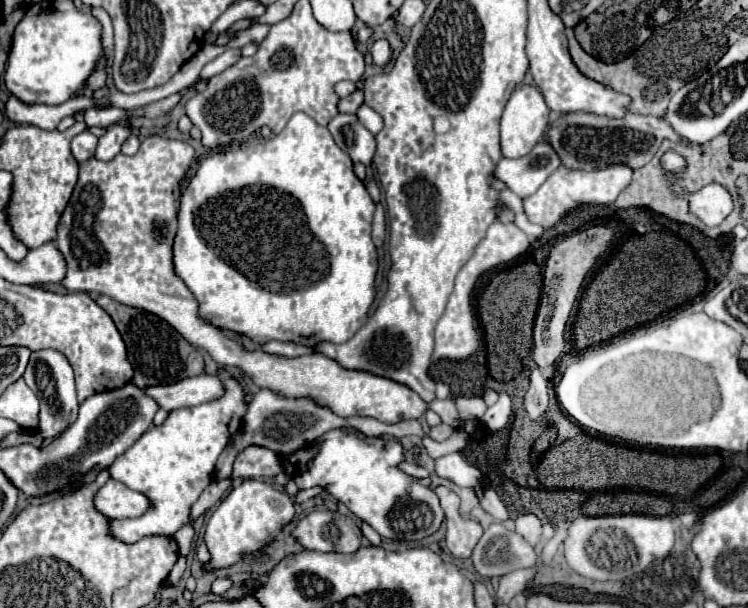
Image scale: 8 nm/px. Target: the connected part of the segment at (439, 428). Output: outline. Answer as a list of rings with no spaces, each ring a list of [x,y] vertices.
[[[440,424],[440,425],[433,426],[433,427],[430,428],[429,436],[432,439],[440,442],[440,441],[444,441],[448,437],[450,437],[453,430],[454,429],[451,428],[450,426],[447,426],[445,424]]]

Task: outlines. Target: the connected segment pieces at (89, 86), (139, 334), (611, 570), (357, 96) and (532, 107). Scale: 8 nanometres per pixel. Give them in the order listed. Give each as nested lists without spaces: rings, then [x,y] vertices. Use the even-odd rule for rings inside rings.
[[[102,55],[100,61],[96,63],[92,75],[86,79],[86,83],[84,83],[84,87],[82,87],[82,95],[84,95],[84,97],[92,97],[94,91],[100,89],[100,87],[106,87],[106,57],[104,57],[104,55]]]
[[[100,295],[96,303],[114,319],[122,339],[126,341],[128,347],[128,359],[134,365],[134,379],[132,383],[138,387],[146,385],[158,385],[158,383],[174,383],[186,377],[194,377],[204,373],[204,359],[196,347],[192,347],[174,327],[170,327],[166,321],[160,317],[140,311],[136,307],[122,305],[114,301],[112,297]]]
[[[578,515],[566,533],[564,555],[568,565],[596,581],[624,581],[634,573],[644,571],[654,559],[664,559],[674,547],[674,521],[672,517],[650,517],[650,515],[606,515],[586,517]],[[636,549],[636,569],[634,569]]]
[[[356,89],[354,93],[350,93],[348,97],[342,97],[338,101],[338,111],[340,113],[356,113],[356,109],[362,105],[362,101],[364,101],[364,95],[360,89]]]
[[[530,85],[516,87],[516,91],[512,93],[510,101],[504,107],[502,121],[500,121],[502,155],[506,159],[520,159],[528,151],[532,151],[532,147],[544,139],[544,131],[548,131],[548,115],[550,115],[550,109],[546,107],[546,101],[538,89]]]

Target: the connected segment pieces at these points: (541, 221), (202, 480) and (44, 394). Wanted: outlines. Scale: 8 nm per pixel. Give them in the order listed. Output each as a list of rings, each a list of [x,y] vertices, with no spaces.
[[[566,167],[556,169],[546,183],[528,199],[524,199],[524,211],[532,223],[542,225],[544,229],[552,227],[558,223],[558,219],[568,213],[570,209],[584,205],[584,203],[596,203],[596,205],[610,205],[616,201],[618,193],[630,183],[632,171],[628,167],[608,167],[600,171],[570,171]]]
[[[224,367],[218,369],[218,377],[224,383],[224,395],[220,399],[198,407],[170,411],[162,425],[148,429],[108,469],[112,479],[128,483],[130,489],[148,495],[152,501],[152,509],[142,517],[112,521],[110,531],[118,539],[134,543],[146,535],[174,535],[180,527],[190,523],[192,505],[212,483],[216,461],[224,447],[232,441],[232,435],[242,427],[242,417],[248,411],[248,403],[244,403],[246,391],[240,381]]]
[[[52,349],[34,351],[30,355],[30,363],[24,373],[24,381],[30,385],[34,395],[40,399],[40,415],[38,415],[38,433],[44,439],[52,439],[60,435],[68,425],[76,421],[78,415],[78,399],[74,389],[74,373],[66,357]]]

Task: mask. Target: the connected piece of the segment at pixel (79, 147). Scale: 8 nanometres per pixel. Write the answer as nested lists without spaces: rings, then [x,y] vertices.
[[[84,131],[84,133],[76,135],[72,139],[72,155],[74,155],[74,159],[78,163],[92,159],[94,153],[96,153],[96,143],[98,143],[98,137],[92,135],[90,131]]]

